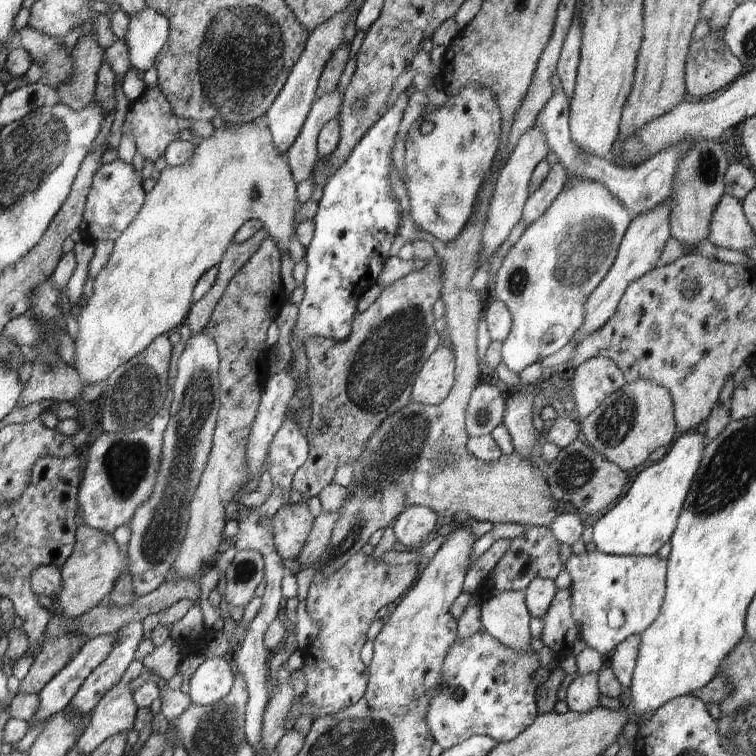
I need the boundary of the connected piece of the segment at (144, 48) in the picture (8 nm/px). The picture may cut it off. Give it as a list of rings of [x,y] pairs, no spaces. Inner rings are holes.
[[[146,7],[142,12],[129,15],[130,22],[124,42],[128,46],[131,66],[146,72],[154,66],[156,56],[169,35],[168,19],[153,8]]]

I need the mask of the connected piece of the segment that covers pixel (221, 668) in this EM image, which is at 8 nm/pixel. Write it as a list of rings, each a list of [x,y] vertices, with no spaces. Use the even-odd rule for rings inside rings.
[[[225,657],[206,659],[192,675],[189,695],[192,703],[208,706],[230,692],[234,682],[235,669]]]

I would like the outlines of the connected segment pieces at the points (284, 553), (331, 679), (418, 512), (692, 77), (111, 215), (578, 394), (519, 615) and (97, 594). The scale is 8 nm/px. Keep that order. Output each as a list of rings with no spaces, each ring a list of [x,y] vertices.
[[[288,502],[278,509],[272,520],[272,538],[276,552],[284,560],[297,559],[308,540],[310,530],[316,518],[310,513],[307,502],[292,504]]]
[[[361,551],[344,561],[330,576],[316,572],[306,596],[306,612],[320,631],[304,652],[301,669],[306,676],[306,689],[294,700],[288,719],[310,716],[316,720],[348,708],[364,696],[369,672],[360,659],[360,650],[367,641],[368,628],[379,616],[382,606],[402,598],[416,582],[418,565],[416,560],[407,564],[386,564]]]
[[[414,505],[404,509],[394,522],[394,534],[398,542],[410,546],[420,545],[435,533],[442,521],[431,508]]]
[[[708,33],[700,40],[689,44],[685,64],[685,85],[688,99],[700,100],[732,84],[744,72],[744,65],[730,52],[724,39]]]
[[[120,158],[98,168],[88,192],[82,222],[78,226],[78,229],[85,233],[89,242],[115,241],[124,232],[124,229],[128,228],[145,201],[146,193],[142,185],[142,172],[138,172],[132,164],[125,163]]]
[[[591,357],[573,371],[570,380],[572,398],[575,400],[575,417],[590,416],[616,390],[620,390],[627,380],[622,371],[606,357]]]
[[[493,590],[481,602],[481,624],[504,646],[524,652],[530,644],[530,613],[524,591]]]
[[[78,518],[76,522],[76,546],[60,568],[62,590],[54,600],[54,614],[68,618],[76,618],[107,599],[120,574],[129,570],[128,553],[125,547],[116,543],[112,534],[90,528]]]

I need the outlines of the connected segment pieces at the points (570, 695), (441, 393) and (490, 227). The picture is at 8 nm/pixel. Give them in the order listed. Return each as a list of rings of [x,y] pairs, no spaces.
[[[599,672],[579,675],[572,680],[566,690],[566,704],[570,711],[584,713],[598,708],[600,689],[597,683]]]
[[[439,346],[428,357],[416,377],[411,398],[427,405],[440,404],[452,390],[456,378],[453,350]]]
[[[538,124],[528,128],[528,132],[524,132],[518,138],[513,152],[498,175],[492,200],[490,200],[490,208],[488,208],[488,216],[486,216],[486,224],[484,225],[484,232],[482,232],[480,263],[486,262],[494,252],[499,250],[501,244],[504,244],[508,235],[512,232],[512,228],[520,222],[524,205],[531,195],[530,188],[528,188],[530,186],[530,178],[532,178],[532,173],[536,166],[546,158],[548,152],[546,136],[544,136],[544,132],[540,132]]]

